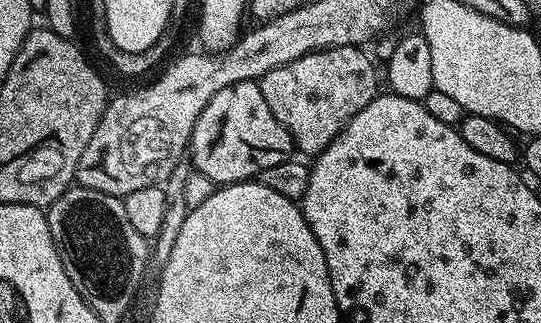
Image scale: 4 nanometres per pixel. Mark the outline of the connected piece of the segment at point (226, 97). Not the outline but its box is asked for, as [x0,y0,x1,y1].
[188,80,295,184]

